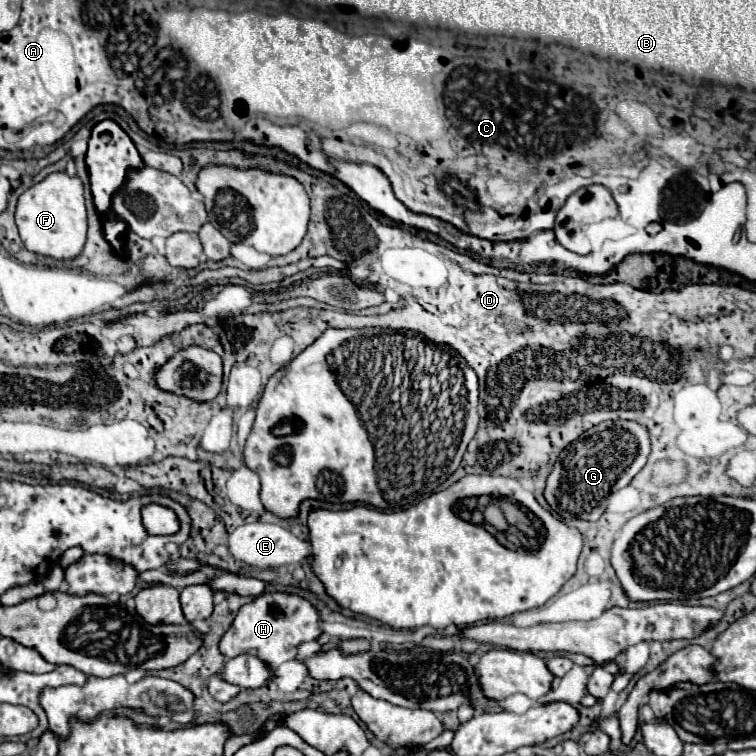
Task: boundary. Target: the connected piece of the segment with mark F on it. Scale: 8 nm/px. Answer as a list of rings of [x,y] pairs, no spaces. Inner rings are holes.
[[[54,172],[40,184],[34,184],[18,198],[16,226],[26,250],[56,260],[74,260],[86,244],[86,206],[80,178]]]

